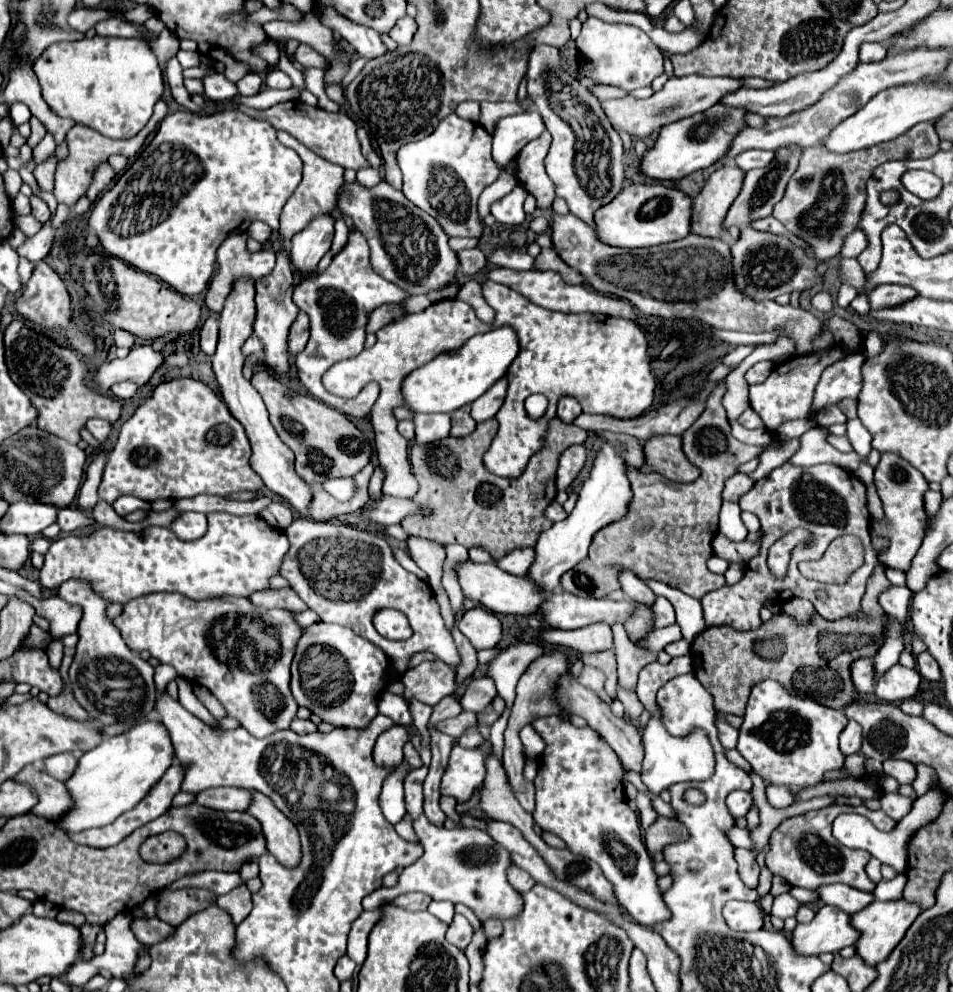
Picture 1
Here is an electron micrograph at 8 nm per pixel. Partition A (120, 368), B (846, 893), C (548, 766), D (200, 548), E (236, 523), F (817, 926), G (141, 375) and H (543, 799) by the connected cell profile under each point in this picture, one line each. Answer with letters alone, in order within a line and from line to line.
A G
B
C H
D E
F

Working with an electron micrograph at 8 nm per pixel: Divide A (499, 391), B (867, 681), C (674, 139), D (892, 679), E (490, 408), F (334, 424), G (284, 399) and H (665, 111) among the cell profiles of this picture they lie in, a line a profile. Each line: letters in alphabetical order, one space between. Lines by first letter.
A E
B
C
D
F G
H

